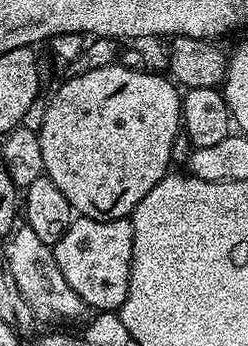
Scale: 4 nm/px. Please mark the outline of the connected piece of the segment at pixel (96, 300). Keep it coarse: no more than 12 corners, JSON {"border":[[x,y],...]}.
{"border":[[77,216],[54,247],[92,311],[126,299],[128,217]]}

